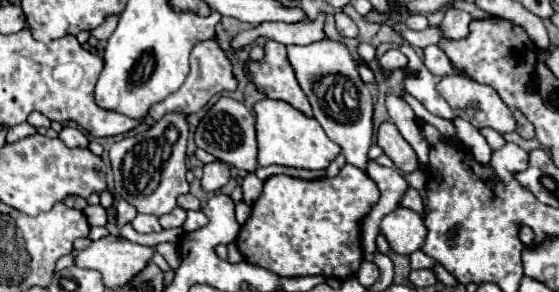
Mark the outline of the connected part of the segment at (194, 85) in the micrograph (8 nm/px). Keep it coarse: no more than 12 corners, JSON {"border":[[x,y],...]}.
{"border":[[207,39],[191,51],[183,87],[149,111],[197,113],[237,79],[221,47]]}

